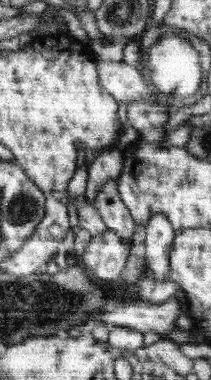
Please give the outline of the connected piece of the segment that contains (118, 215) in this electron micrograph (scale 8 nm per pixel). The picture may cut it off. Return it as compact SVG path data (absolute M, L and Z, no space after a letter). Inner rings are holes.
M107 180L99 194L95 196L94 205L102 216L108 230L113 230L118 237L128 244L132 244L135 222L130 215L117 190L116 180Z

